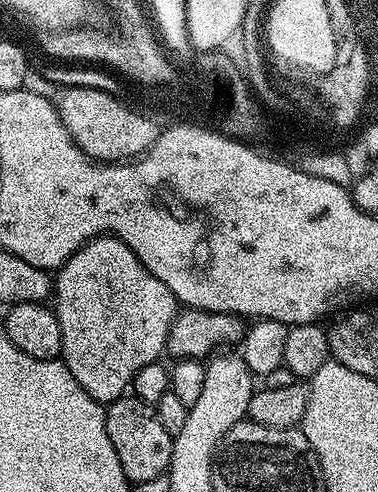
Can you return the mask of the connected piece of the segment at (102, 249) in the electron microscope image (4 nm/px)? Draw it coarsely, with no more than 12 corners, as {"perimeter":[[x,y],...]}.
{"perimeter":[[109,234],[57,269],[62,363],[99,404],[166,352],[172,290]]}

